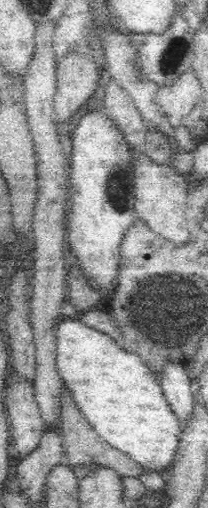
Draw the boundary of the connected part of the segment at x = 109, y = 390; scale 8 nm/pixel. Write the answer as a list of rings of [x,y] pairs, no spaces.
[[[64,319],[57,329],[56,363],[59,375],[74,390],[78,406],[82,408],[82,412],[86,414],[86,418],[90,420],[90,424],[102,440],[122,450],[122,453],[127,453],[134,461],[154,470],[170,469],[173,466],[178,446],[182,441],[184,421],[174,412],[172,403],[166,400],[156,372],[142,361],[135,351],[128,351],[118,345],[116,338],[86,325],[81,320]]]

